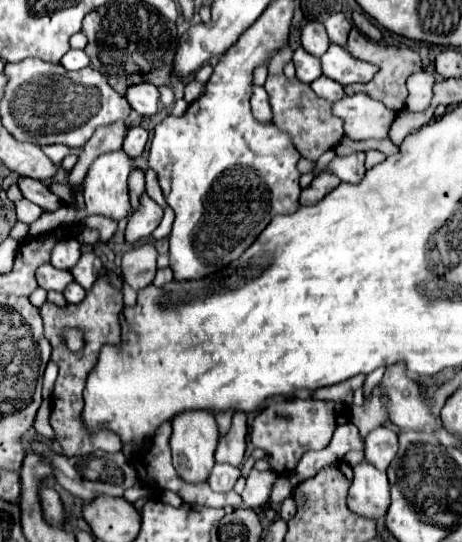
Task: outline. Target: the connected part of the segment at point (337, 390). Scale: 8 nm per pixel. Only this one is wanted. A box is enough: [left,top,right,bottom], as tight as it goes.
[313,375,365,405]

